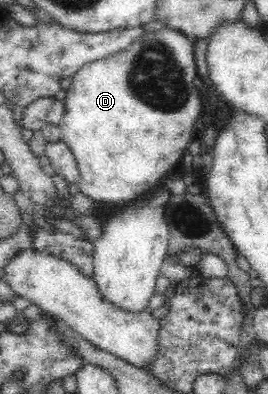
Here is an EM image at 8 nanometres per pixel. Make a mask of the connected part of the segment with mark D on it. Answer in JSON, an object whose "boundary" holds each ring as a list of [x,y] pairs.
{"boundary":[[[166,28],[162,31],[145,31],[145,33],[133,44],[126,47],[119,53],[110,55],[105,59],[100,59],[94,62],[89,62],[78,69],[73,75],[73,83],[67,89],[67,95],[64,99],[66,112],[63,119],[59,122],[61,128],[62,140],[69,146],[72,151],[75,162],[77,162],[77,187],[81,193],[84,193],[89,199],[96,203],[107,204],[109,206],[121,207],[142,198],[145,194],[157,188],[161,181],[168,175],[169,172],[176,171],[179,168],[179,163],[182,157],[187,152],[189,143],[198,136],[195,123],[201,115],[201,97],[199,89],[193,86],[193,80],[198,76],[197,66],[193,58],[193,45],[191,39],[183,35],[180,31]]]}

